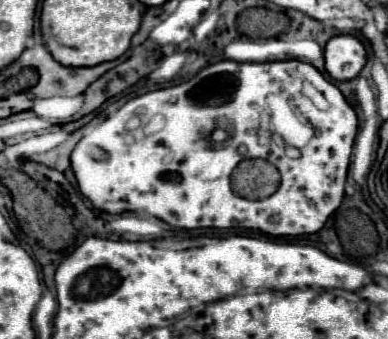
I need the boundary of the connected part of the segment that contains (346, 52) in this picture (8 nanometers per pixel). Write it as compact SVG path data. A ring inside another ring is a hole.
M335 36L325 46L325 72L333 80L353 80L365 66L367 52L355 36Z

